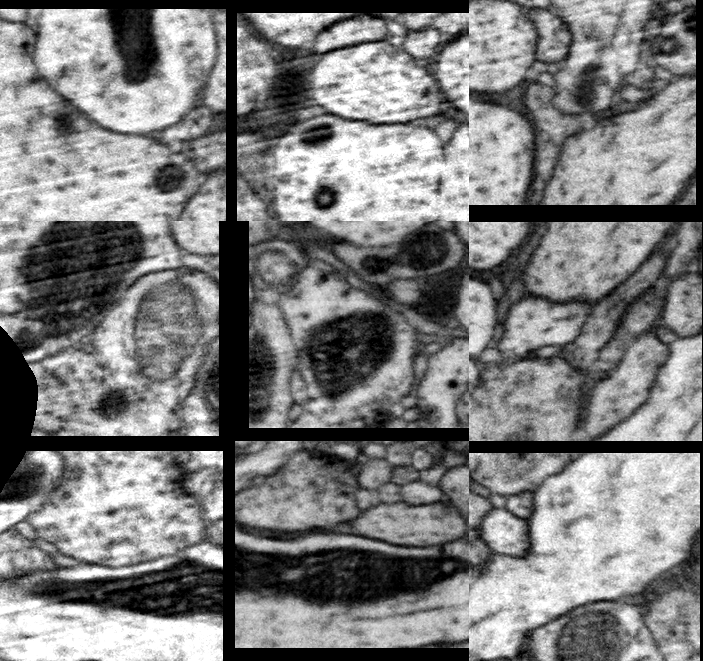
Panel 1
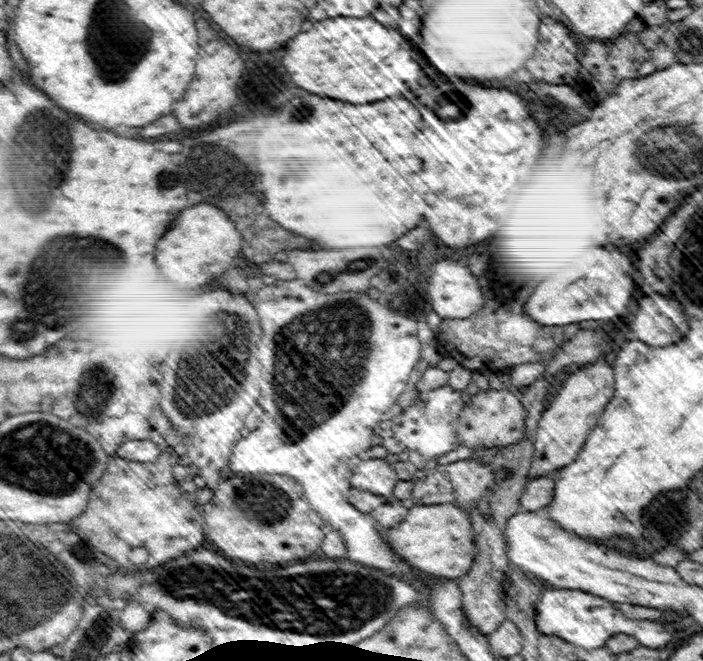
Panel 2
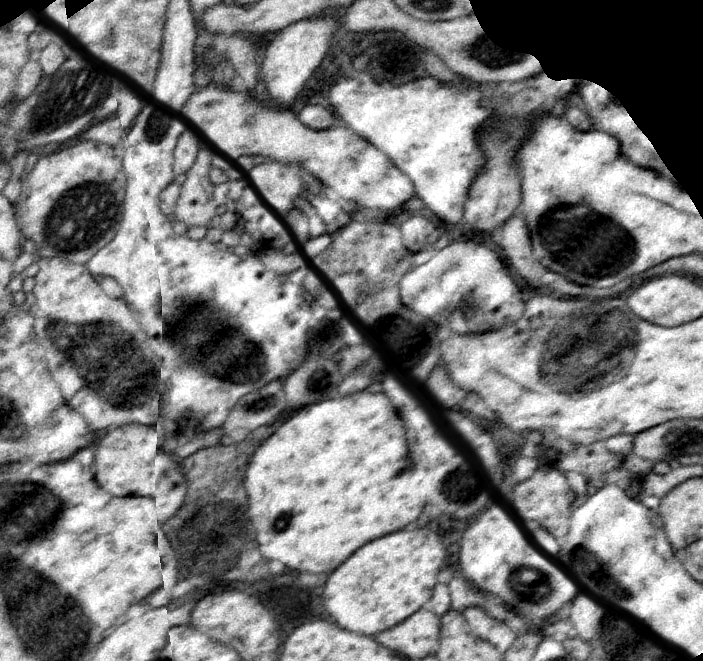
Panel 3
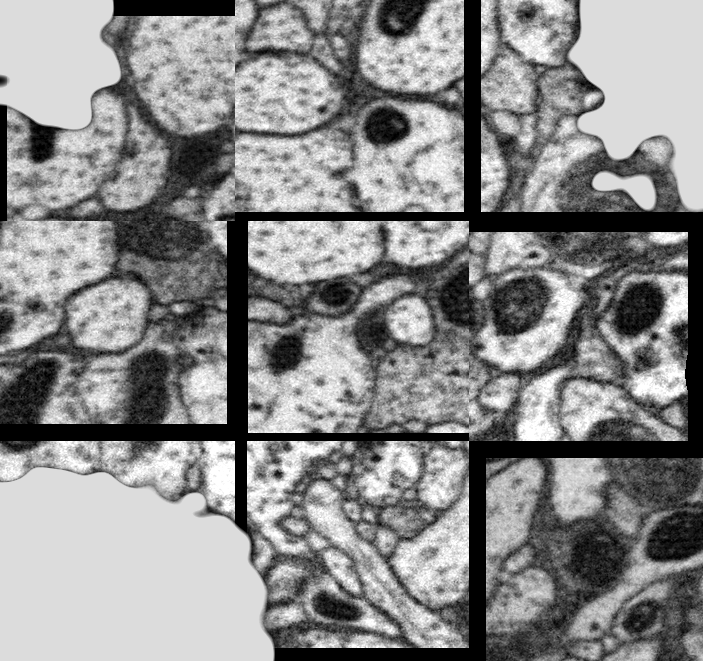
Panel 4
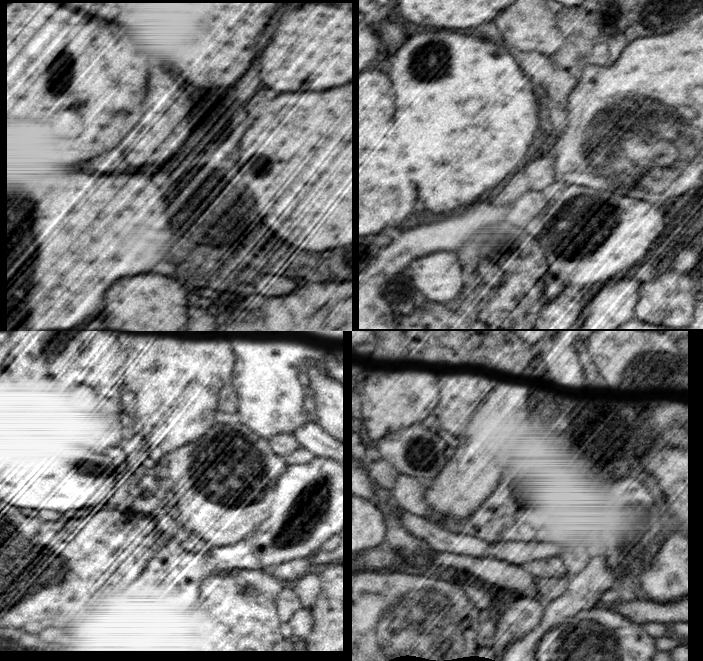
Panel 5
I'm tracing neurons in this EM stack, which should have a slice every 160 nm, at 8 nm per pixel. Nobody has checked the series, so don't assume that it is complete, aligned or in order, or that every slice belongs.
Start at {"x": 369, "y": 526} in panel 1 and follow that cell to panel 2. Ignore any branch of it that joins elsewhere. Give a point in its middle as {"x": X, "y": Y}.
{"x": 439, "y": 539}

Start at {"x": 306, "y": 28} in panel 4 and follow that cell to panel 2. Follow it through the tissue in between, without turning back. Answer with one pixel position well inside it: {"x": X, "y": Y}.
{"x": 356, "y": 0}

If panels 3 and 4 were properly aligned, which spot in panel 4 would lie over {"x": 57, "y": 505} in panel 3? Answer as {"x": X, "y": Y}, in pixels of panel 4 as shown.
{"x": 30, "y": 307}

